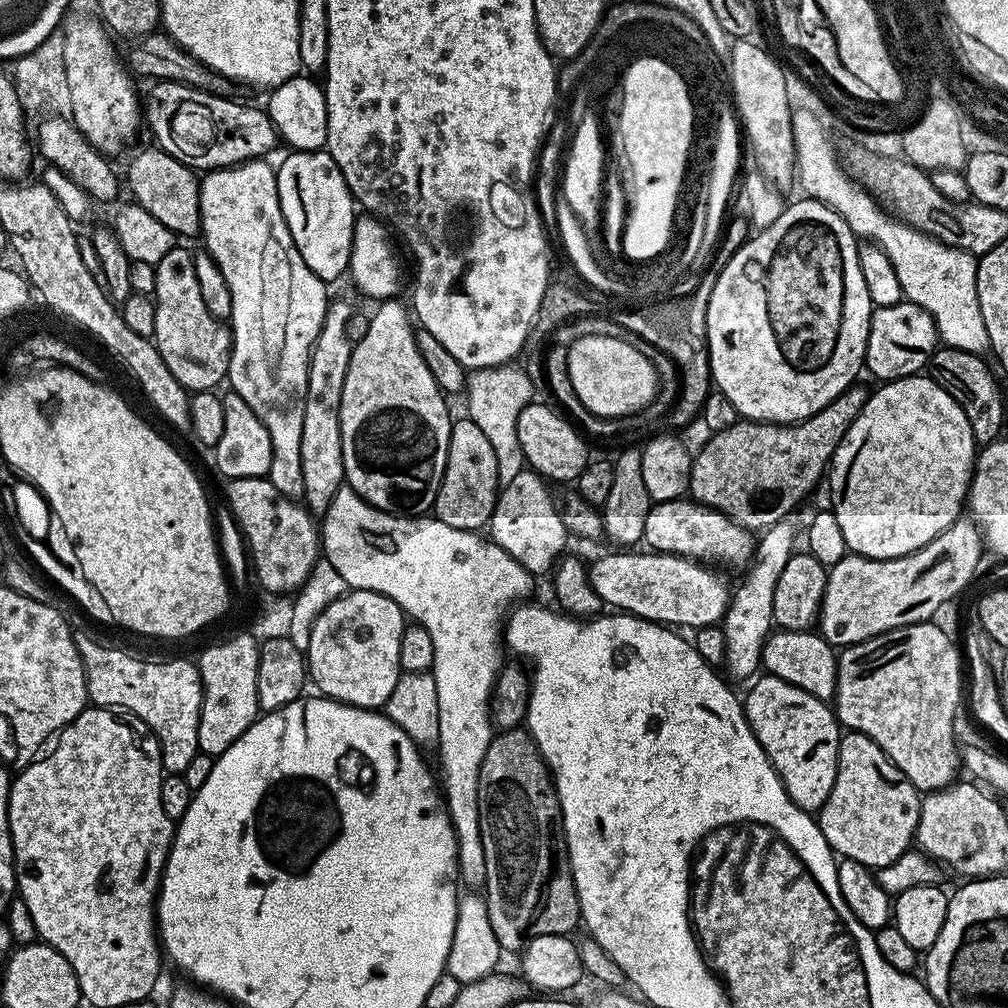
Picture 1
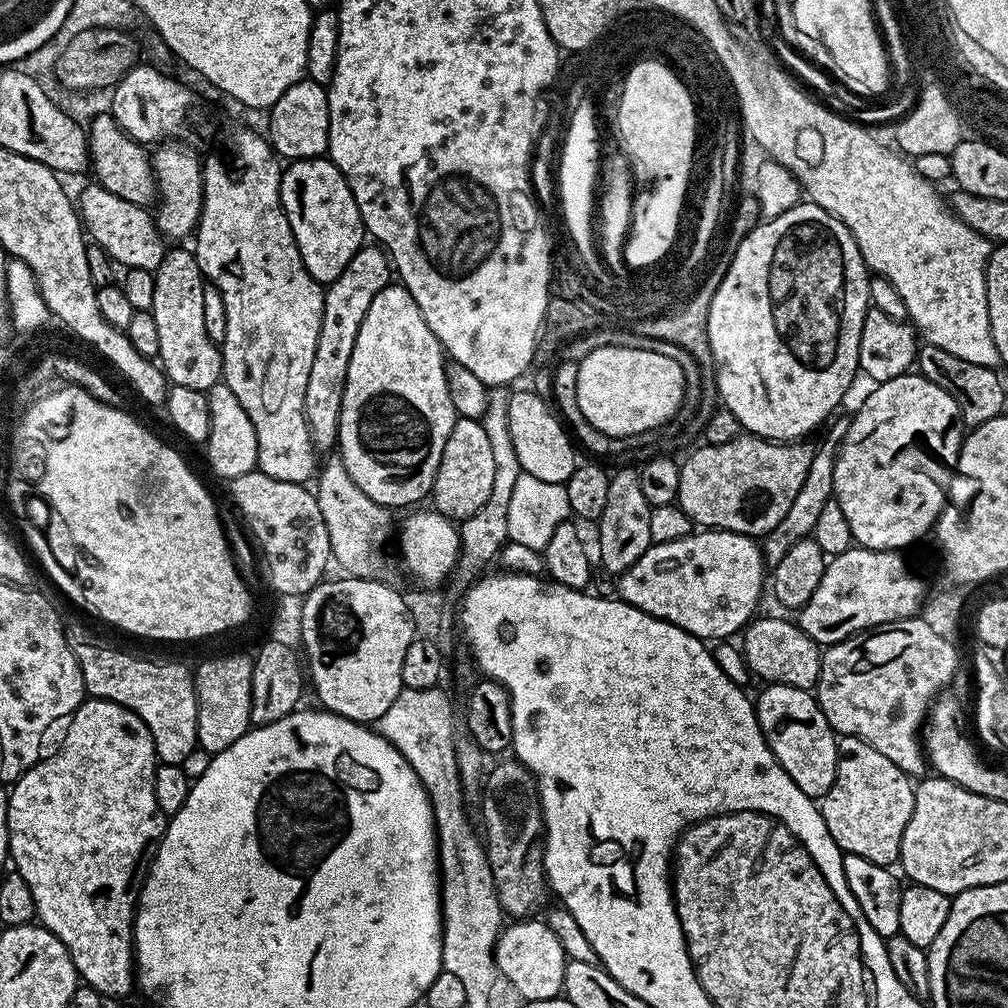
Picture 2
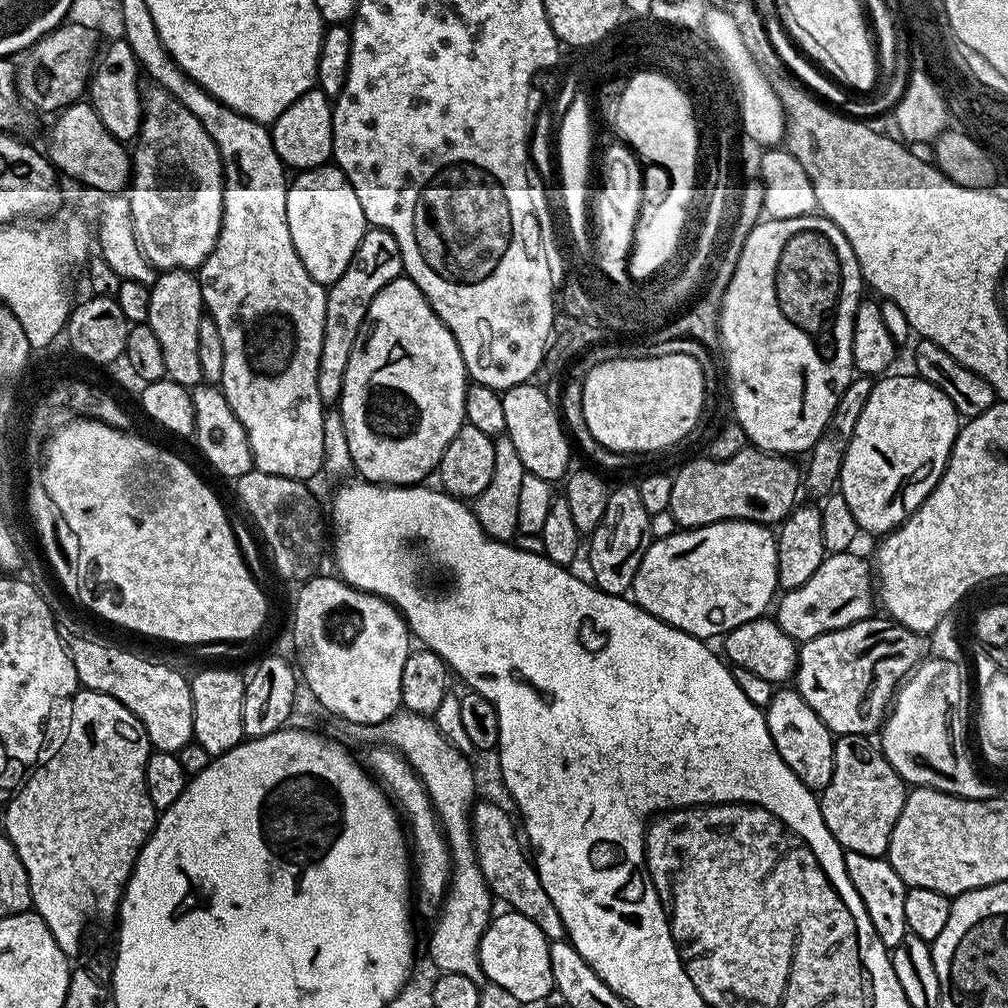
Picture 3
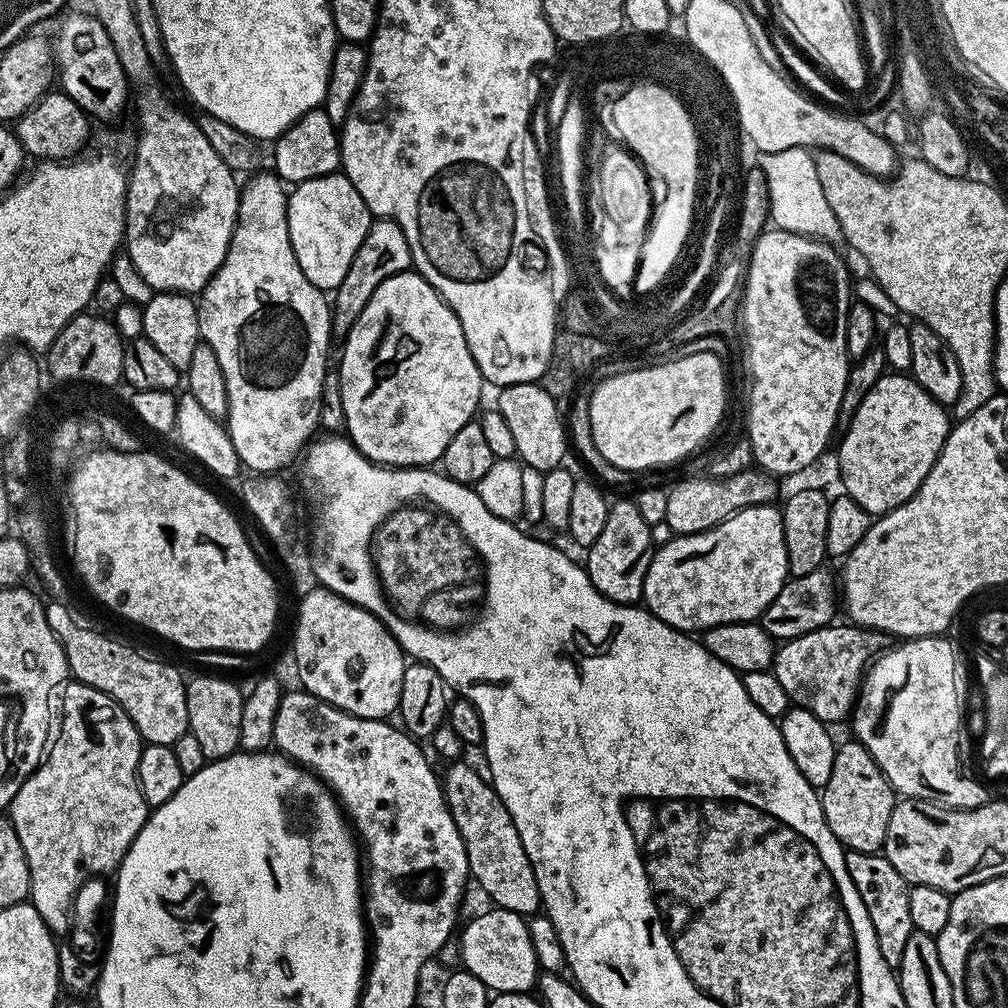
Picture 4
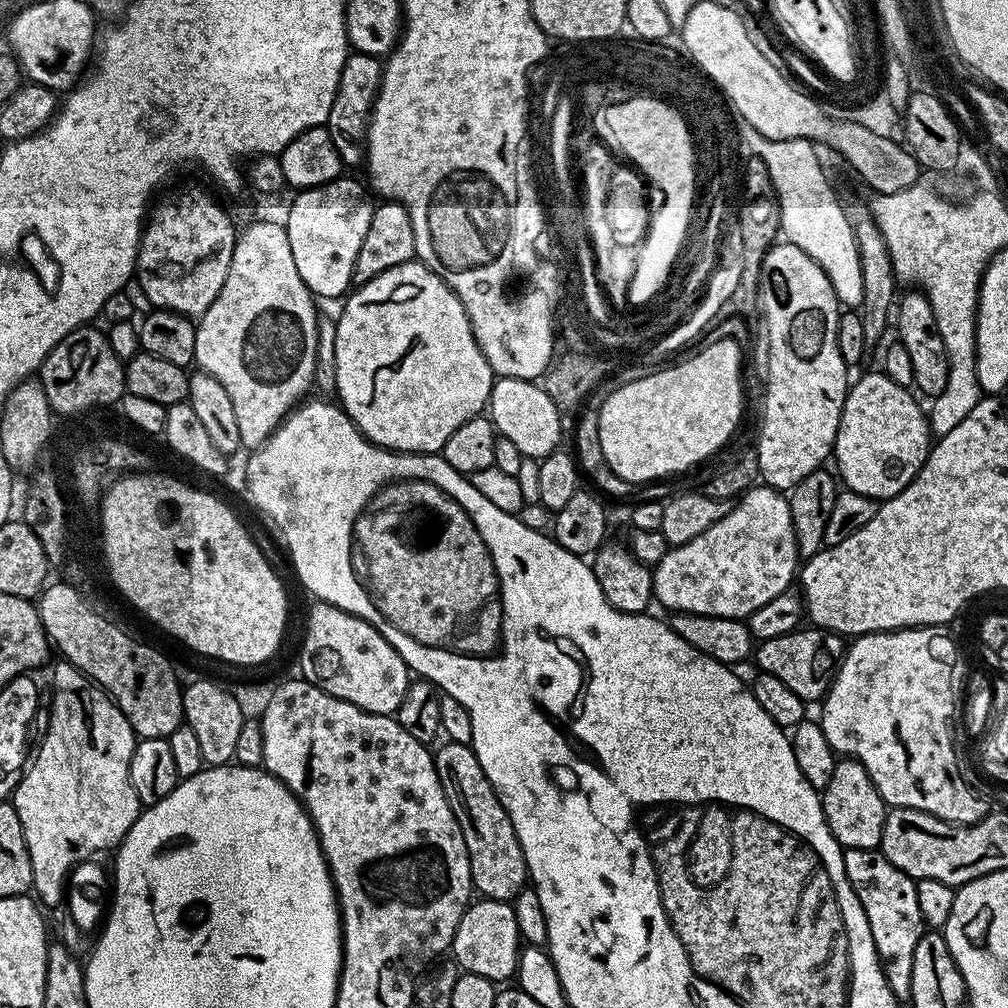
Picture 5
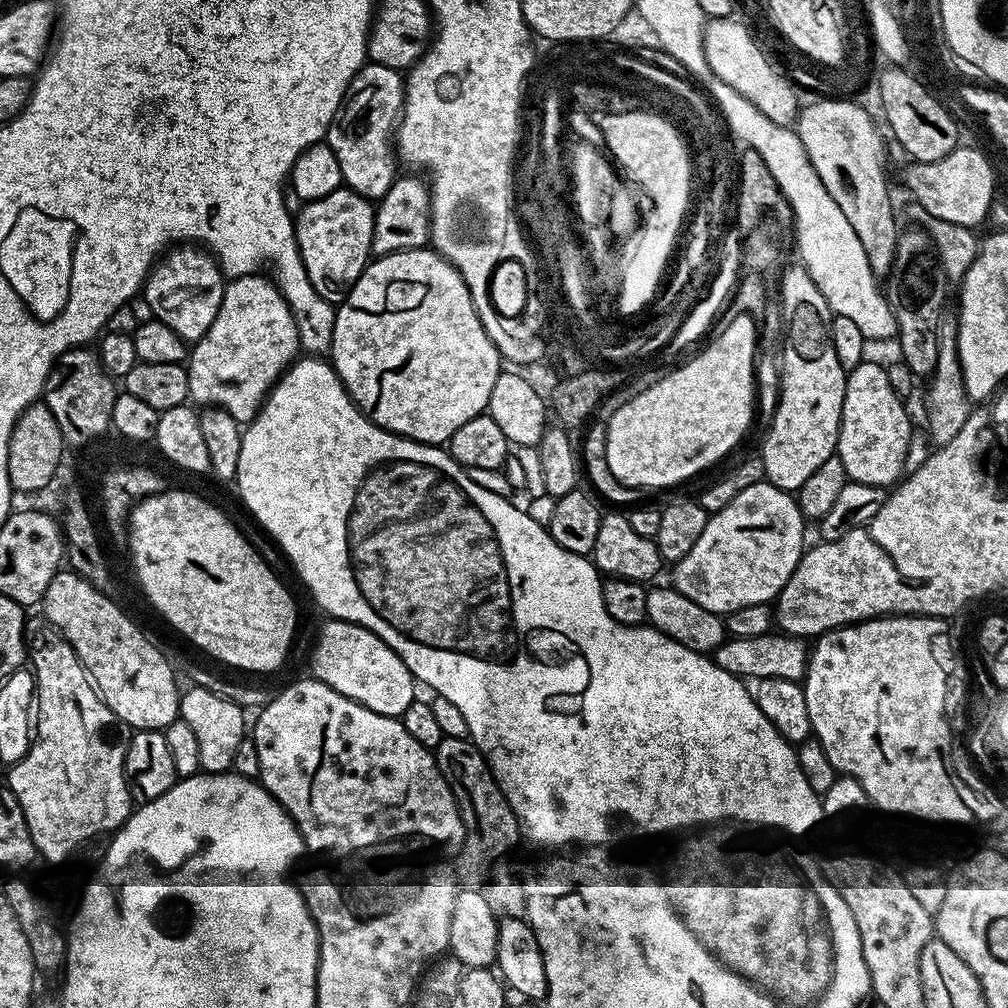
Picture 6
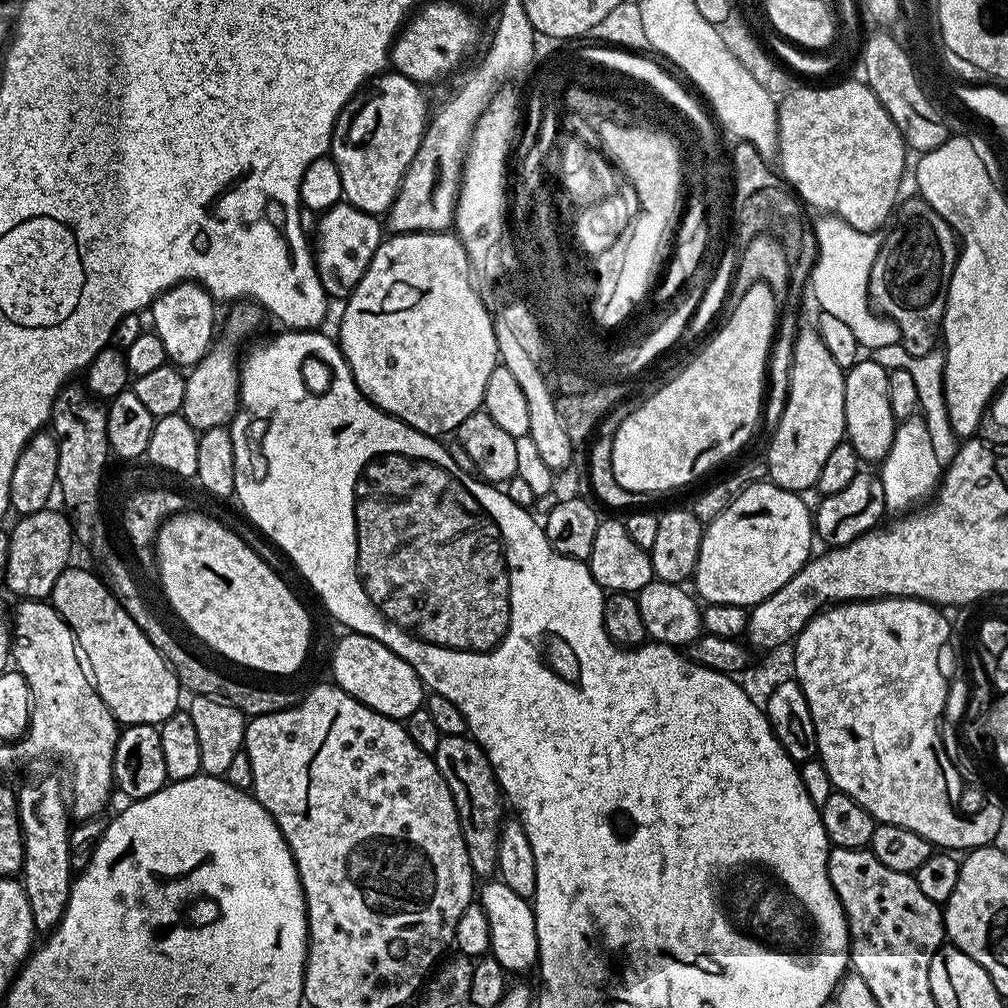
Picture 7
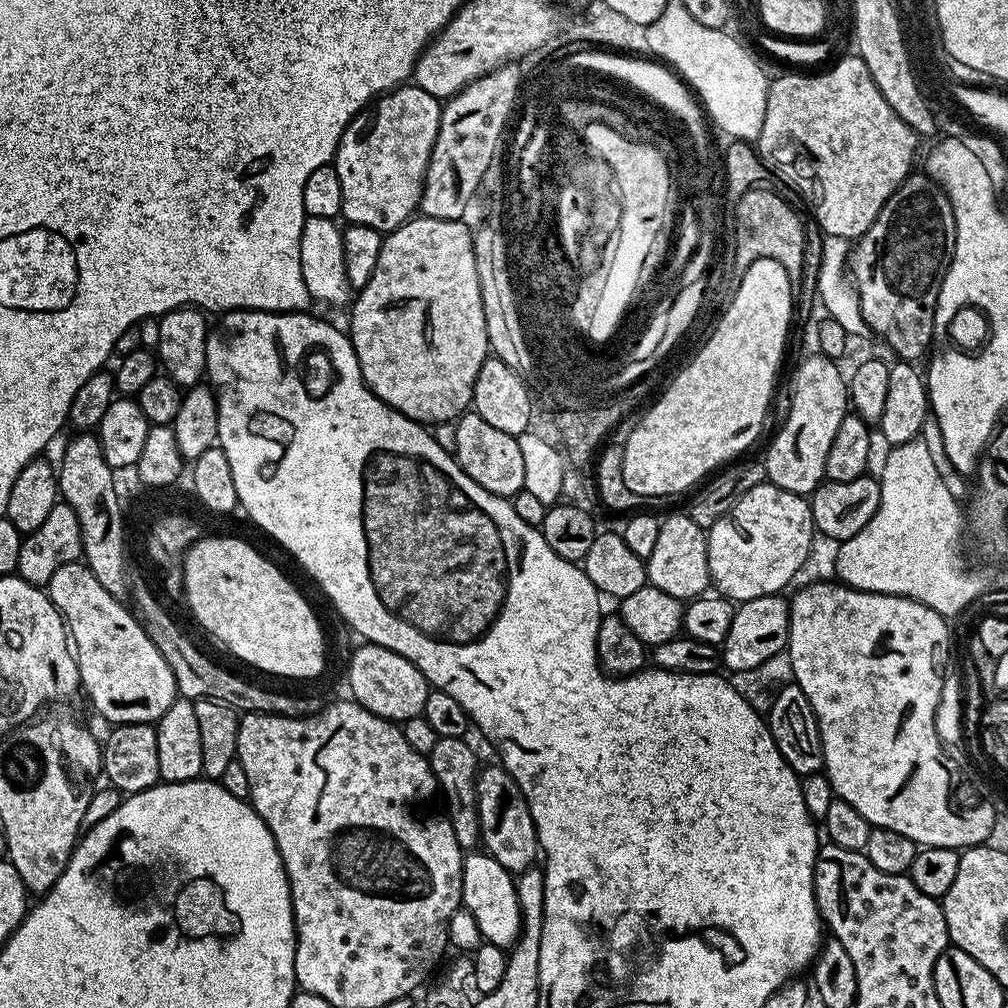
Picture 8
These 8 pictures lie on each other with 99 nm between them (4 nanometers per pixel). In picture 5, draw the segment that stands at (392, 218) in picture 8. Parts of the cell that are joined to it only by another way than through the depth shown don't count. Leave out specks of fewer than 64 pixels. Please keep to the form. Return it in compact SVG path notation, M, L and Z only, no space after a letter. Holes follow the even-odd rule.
M353 51L342 66L342 74L338 78L338 90L334 94L334 102L330 106L328 115L327 130L330 138L334 141L334 150L338 150L341 165L348 164L363 165L366 160L366 141L368 139L368 121L372 115L372 103L382 82L382 64L379 59L365 52Z

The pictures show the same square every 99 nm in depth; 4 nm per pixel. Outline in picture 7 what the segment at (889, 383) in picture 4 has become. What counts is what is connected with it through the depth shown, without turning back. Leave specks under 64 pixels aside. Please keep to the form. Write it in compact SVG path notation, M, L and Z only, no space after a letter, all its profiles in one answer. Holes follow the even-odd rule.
M867 358L857 360L854 367L844 373L844 435L864 462L883 461L890 450L890 442L894 442L898 421L890 410L888 374L887 367Z

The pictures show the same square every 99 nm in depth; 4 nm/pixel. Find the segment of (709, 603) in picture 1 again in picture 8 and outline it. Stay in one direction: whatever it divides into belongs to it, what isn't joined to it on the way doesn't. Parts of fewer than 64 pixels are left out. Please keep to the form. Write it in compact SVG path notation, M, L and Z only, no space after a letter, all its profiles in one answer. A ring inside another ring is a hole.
M765 482L746 490L740 501L712 528L707 529L708 565L710 566L710 584L719 595L733 602L743 602L750 598L775 596L783 593L784 587L800 572L800 567L808 560L812 552L812 511L808 500L796 492L782 490L777 484Z

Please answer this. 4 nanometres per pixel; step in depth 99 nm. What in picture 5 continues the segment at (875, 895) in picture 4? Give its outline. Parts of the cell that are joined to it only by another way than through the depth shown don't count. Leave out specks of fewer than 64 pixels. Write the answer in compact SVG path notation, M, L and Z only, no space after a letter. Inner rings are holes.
M845 848L846 878L868 919L870 934L874 938L880 969L896 999L909 999L914 974L914 946L924 937L926 925L922 910L918 910L916 881L894 866L884 853L870 848Z

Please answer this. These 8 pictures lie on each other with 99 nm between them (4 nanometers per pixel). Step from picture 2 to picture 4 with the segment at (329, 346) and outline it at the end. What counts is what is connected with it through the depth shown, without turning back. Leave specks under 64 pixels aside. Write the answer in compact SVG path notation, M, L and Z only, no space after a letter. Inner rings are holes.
M373 219L366 238L362 238L362 246L358 246L358 254L354 254L354 262L350 262L350 270L346 270L346 278L342 278L331 297L333 337L343 338L348 335L354 322L358 322L358 314L366 310L370 294L374 294L374 290L378 290L378 286L382 286L386 278L411 268L412 255L410 245L406 242L406 234L402 234L402 230L392 220Z

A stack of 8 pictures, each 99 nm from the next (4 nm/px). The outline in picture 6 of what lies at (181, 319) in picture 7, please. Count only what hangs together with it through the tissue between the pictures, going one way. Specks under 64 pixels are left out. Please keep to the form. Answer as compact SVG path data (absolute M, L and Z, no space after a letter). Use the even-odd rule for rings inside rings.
M176 246L152 265L142 296L150 304L155 319L170 326L185 342L195 342L210 330L210 322L214 322L224 297L225 283L226 277L211 252L200 246Z

